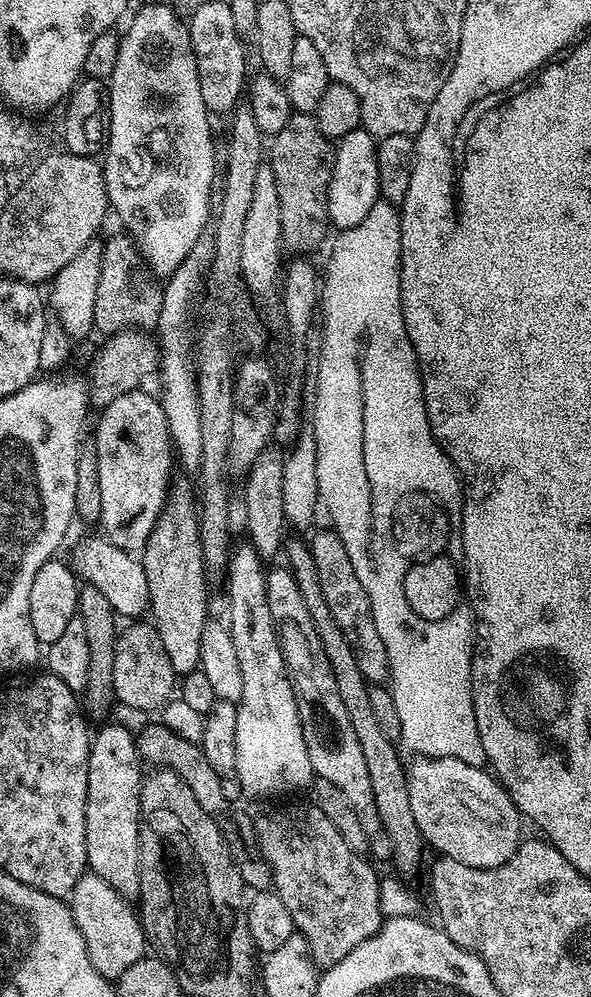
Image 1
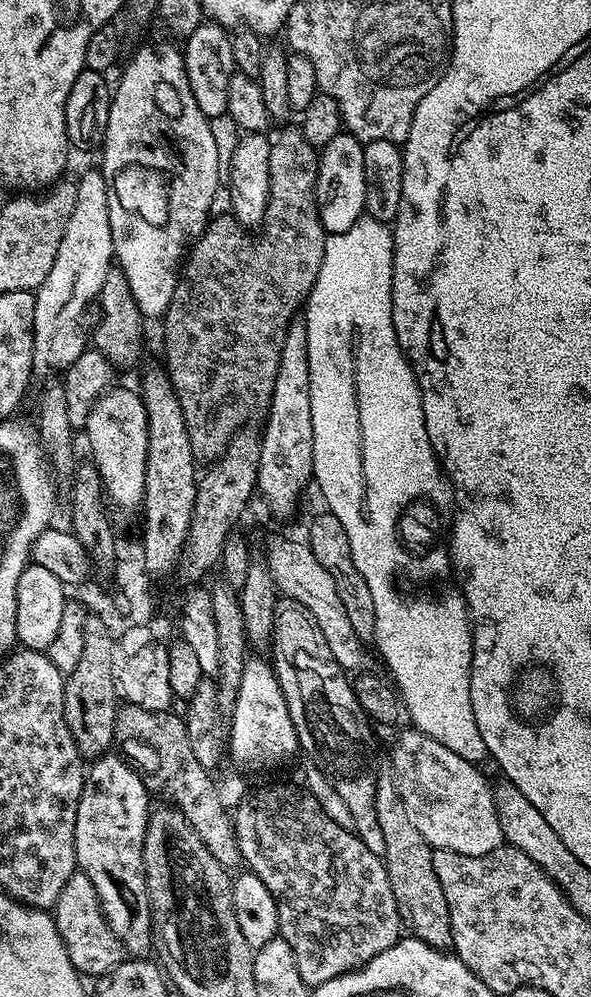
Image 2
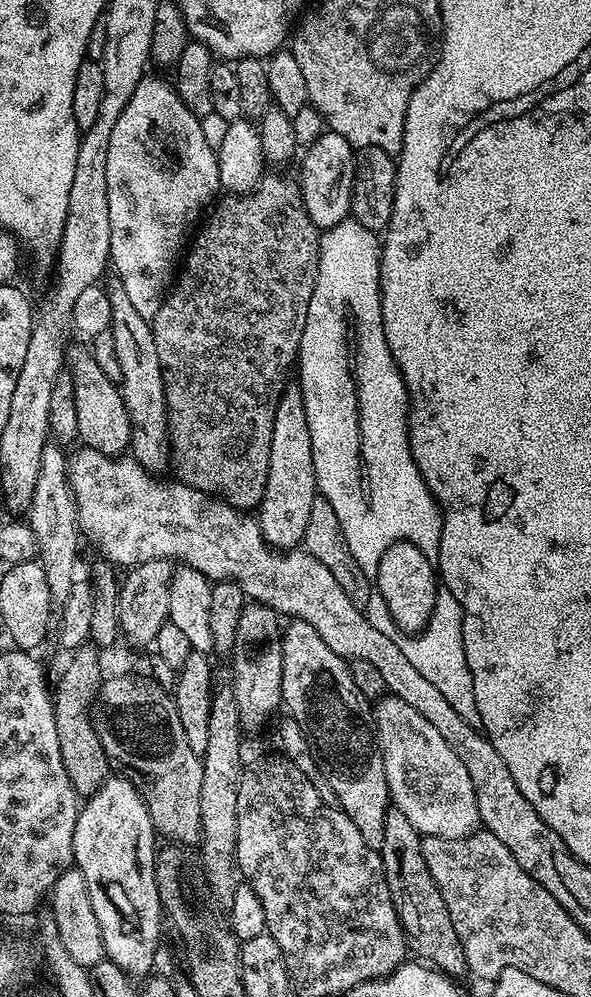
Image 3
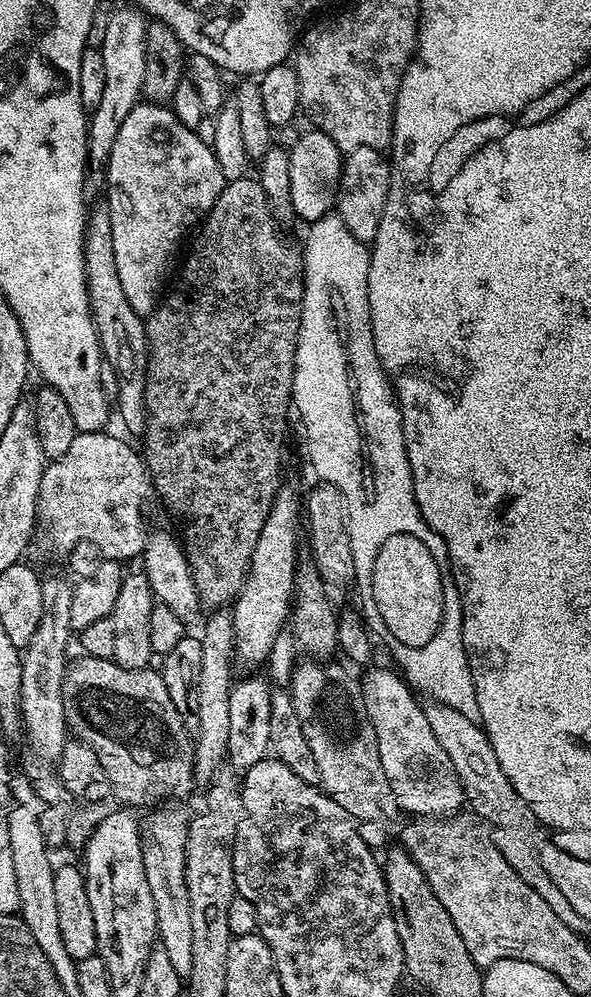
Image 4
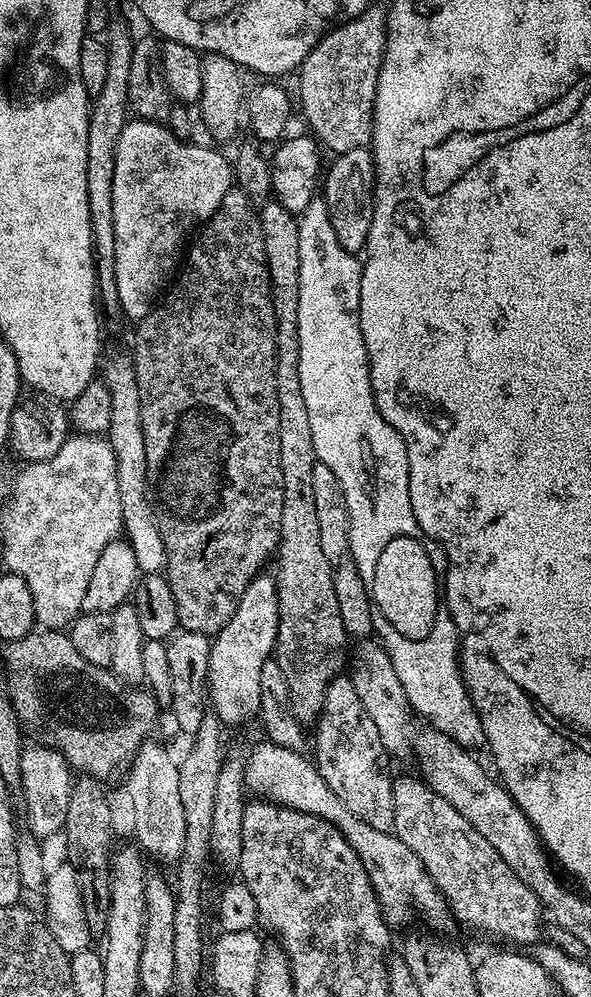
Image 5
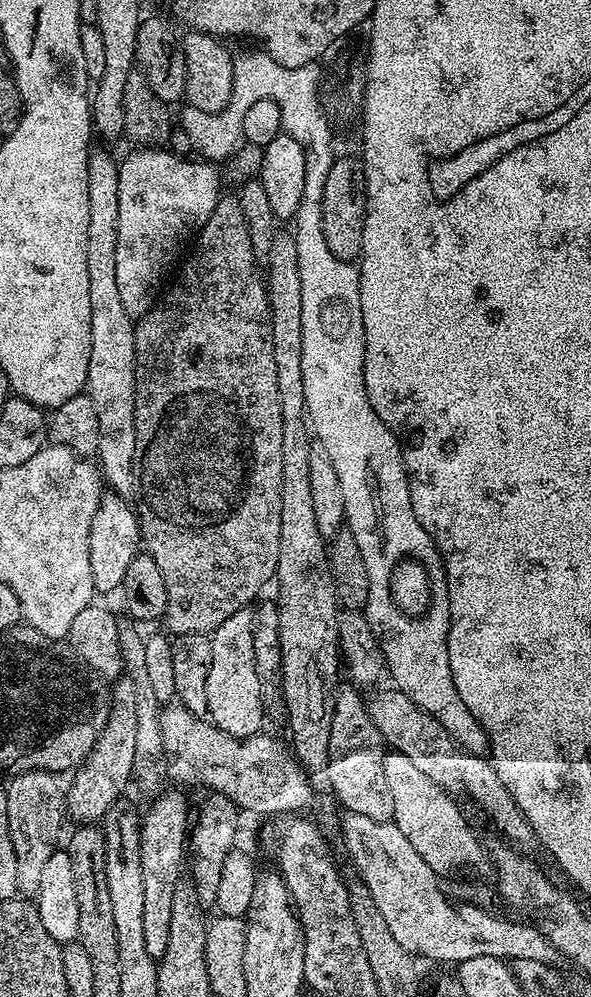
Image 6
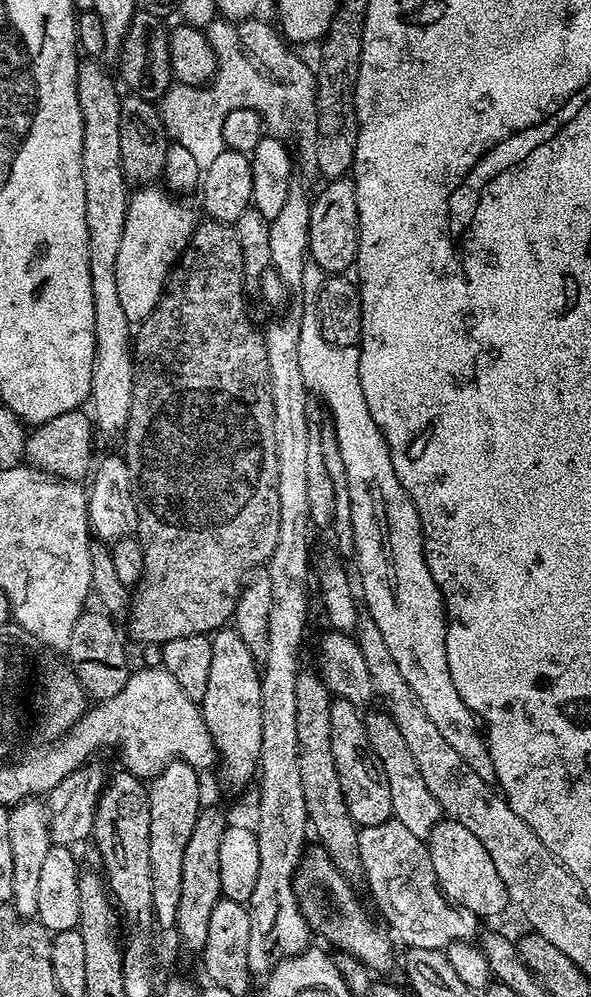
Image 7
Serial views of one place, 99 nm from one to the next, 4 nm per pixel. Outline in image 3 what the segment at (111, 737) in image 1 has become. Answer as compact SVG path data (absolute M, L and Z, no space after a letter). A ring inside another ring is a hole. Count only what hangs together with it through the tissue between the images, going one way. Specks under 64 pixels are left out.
M109 775L100 789L83 801L70 840L72 856L76 859L73 860L75 867L80 868L86 878L86 890L90 890L90 906L94 906L94 918L98 918L98 926L102 926L106 959L114 962L114 966L118 966L118 970L127 976L141 978L140 976L147 977L153 971L151 968L156 964L156 951L160 948L162 909L156 885L158 833L135 784L131 779L120 776Z

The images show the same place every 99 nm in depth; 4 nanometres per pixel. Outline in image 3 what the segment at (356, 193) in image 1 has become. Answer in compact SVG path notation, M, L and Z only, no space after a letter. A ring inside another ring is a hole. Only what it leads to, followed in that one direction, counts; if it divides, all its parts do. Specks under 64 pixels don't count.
M324 130L316 141L303 149L299 164L298 183L304 209L306 214L310 214L310 222L314 222L316 228L323 230L338 226L338 222L349 219L356 173L356 152L352 144L346 142L342 134ZM303 156L304 161L302 161Z

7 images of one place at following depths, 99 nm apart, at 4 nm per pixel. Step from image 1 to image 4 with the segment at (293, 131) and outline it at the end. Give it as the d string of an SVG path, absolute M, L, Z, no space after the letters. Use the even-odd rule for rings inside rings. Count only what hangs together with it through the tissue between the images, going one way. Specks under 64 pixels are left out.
M245 174L225 183L222 194L218 194L214 206L195 233L196 249L184 260L184 269L180 272L181 288L177 292L169 291L157 303L155 310L146 317L144 326L148 339L148 373L144 375L148 424L144 427L142 437L142 455L148 466L148 475L154 481L155 495L164 496L165 506L174 515L188 520L184 536L182 535L182 547L188 558L201 605L208 610L220 610L231 605L244 589L244 579L252 564L254 546L258 546L258 534L262 534L262 526L266 526L266 518L270 518L270 506L274 506L274 498L282 483L280 463L284 460L284 431L288 428L288 412L290 416L292 404L296 343L304 297L304 254L301 245L280 236L281 225L272 215L266 190L262 190L259 179L252 177L251 180L250 177L251 175Z

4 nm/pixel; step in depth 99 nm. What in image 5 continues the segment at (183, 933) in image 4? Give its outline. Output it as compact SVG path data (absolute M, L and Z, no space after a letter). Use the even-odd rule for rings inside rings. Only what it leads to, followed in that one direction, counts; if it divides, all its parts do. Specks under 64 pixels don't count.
M145 743L140 747L126 773L124 784L109 795L113 829L126 825L131 828L139 849L150 858L175 863L184 852L186 818L179 799L179 763L164 748Z

